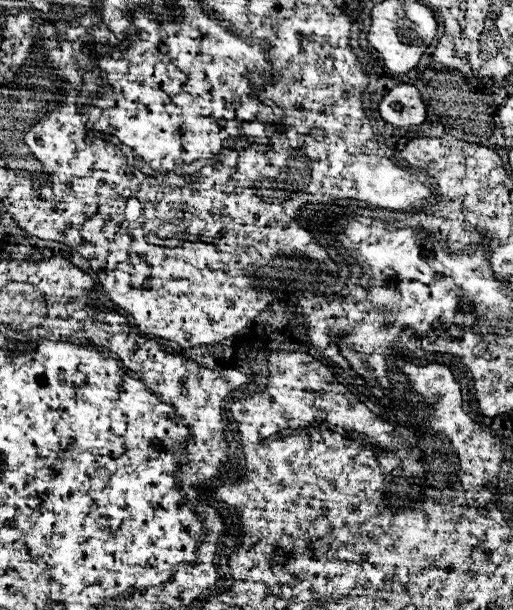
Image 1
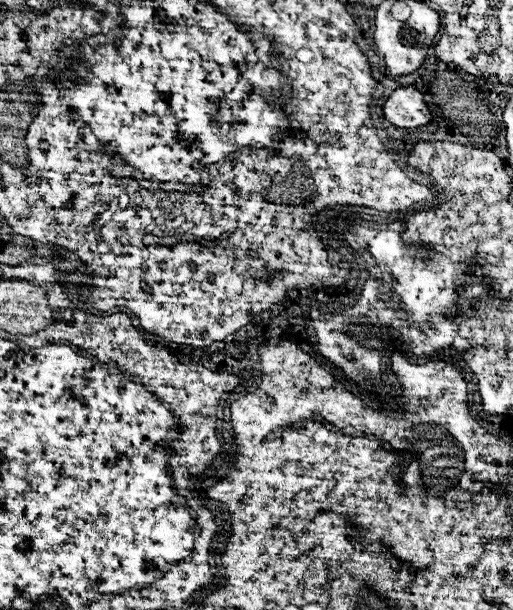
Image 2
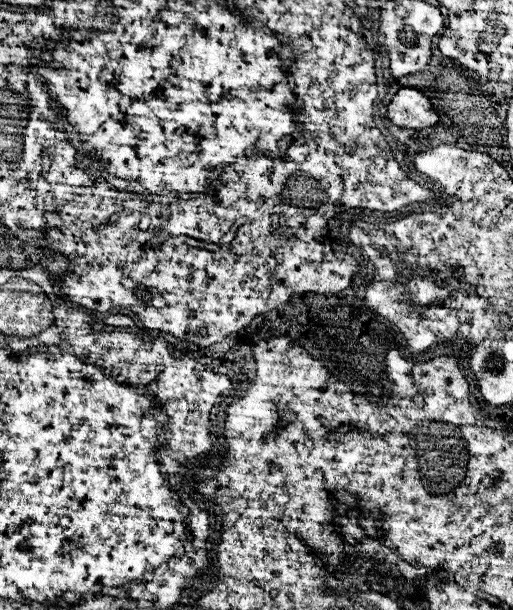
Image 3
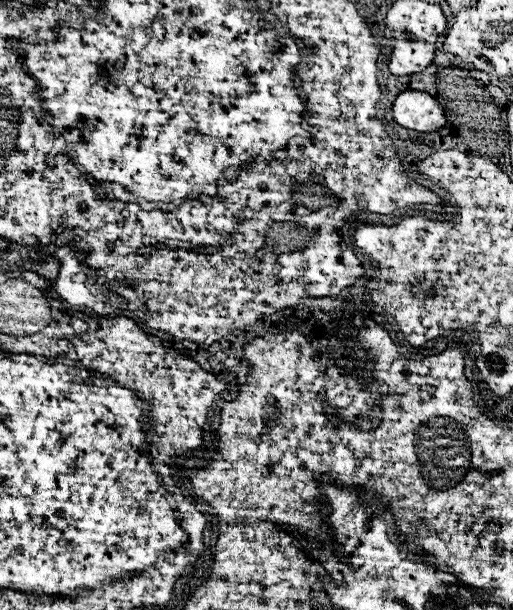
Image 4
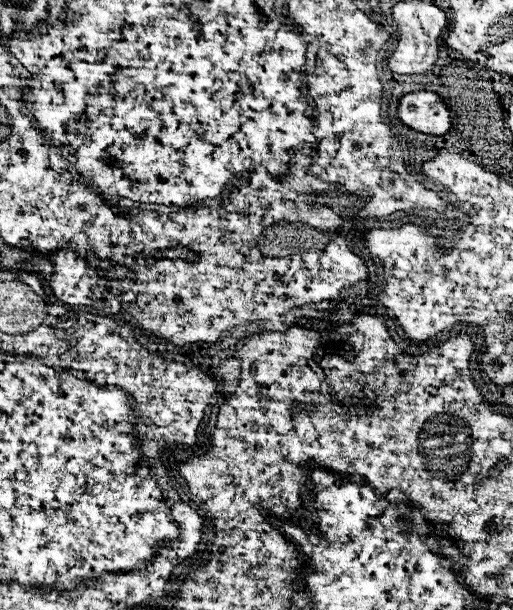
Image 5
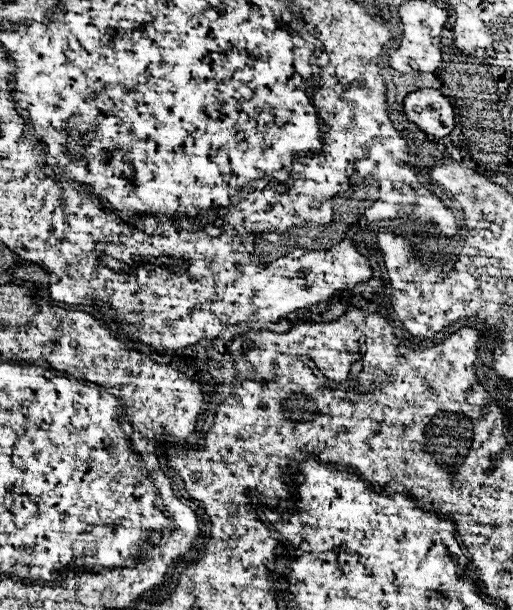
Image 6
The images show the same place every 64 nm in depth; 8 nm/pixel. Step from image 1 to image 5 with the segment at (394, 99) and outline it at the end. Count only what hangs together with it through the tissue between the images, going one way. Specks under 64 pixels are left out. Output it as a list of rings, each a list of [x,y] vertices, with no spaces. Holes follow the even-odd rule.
[[[410,92],[400,100],[398,106],[400,120],[422,132],[432,136],[444,136],[450,130],[450,110],[444,100],[436,92]]]

